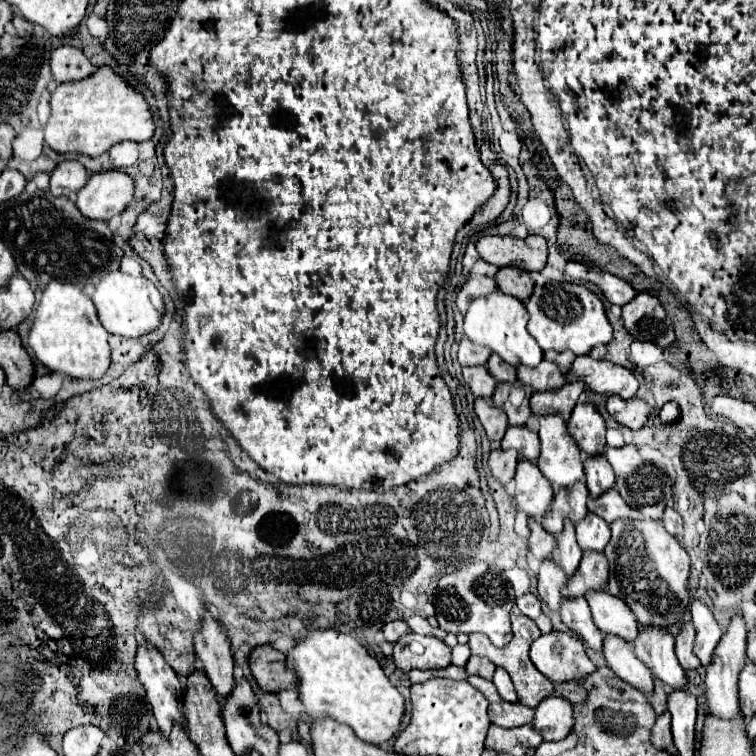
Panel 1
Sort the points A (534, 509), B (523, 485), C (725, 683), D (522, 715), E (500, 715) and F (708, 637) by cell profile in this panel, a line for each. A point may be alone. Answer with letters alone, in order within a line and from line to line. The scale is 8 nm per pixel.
A B
C
D E
F

